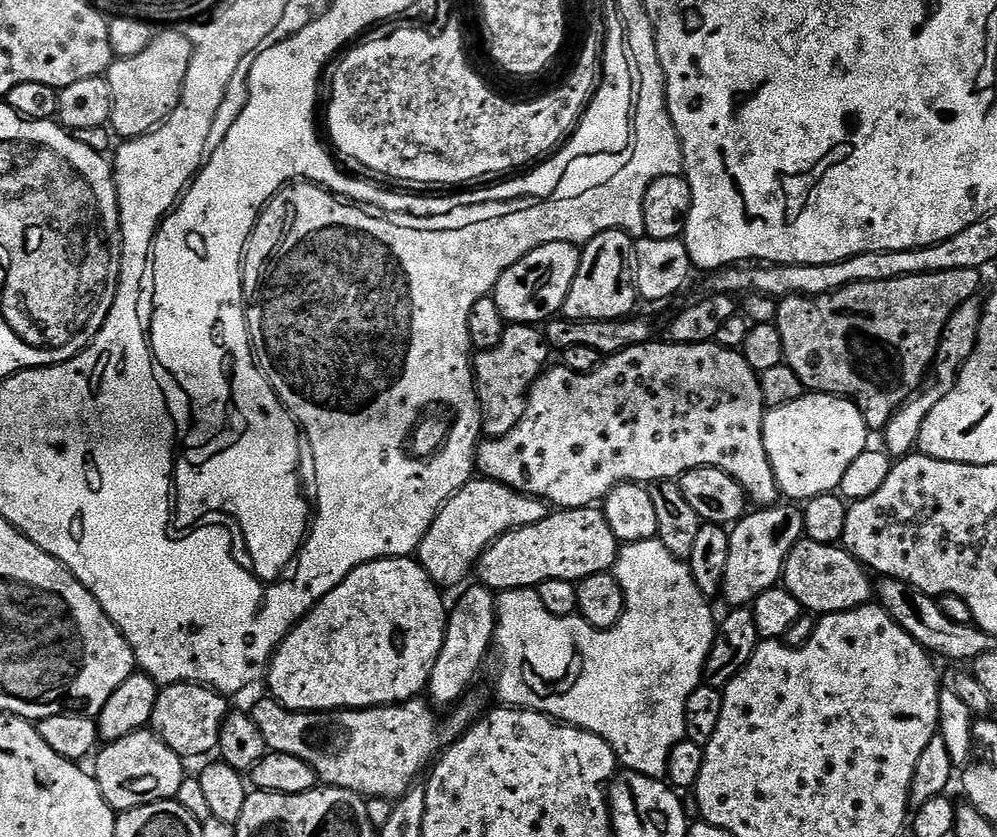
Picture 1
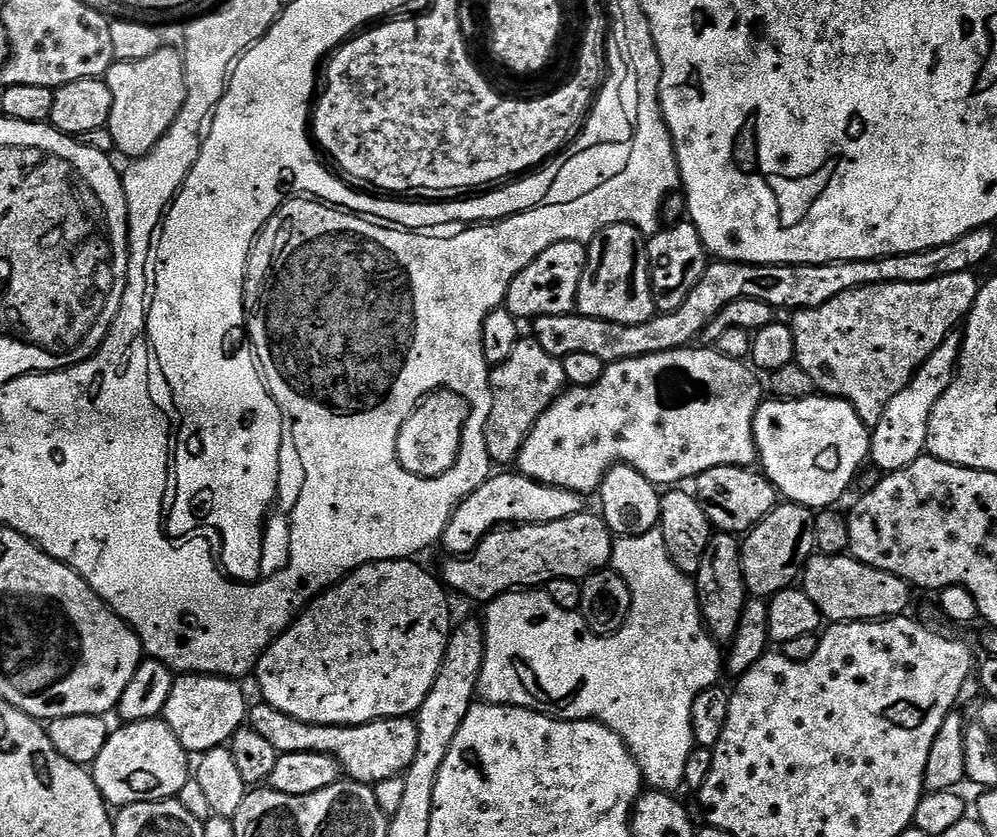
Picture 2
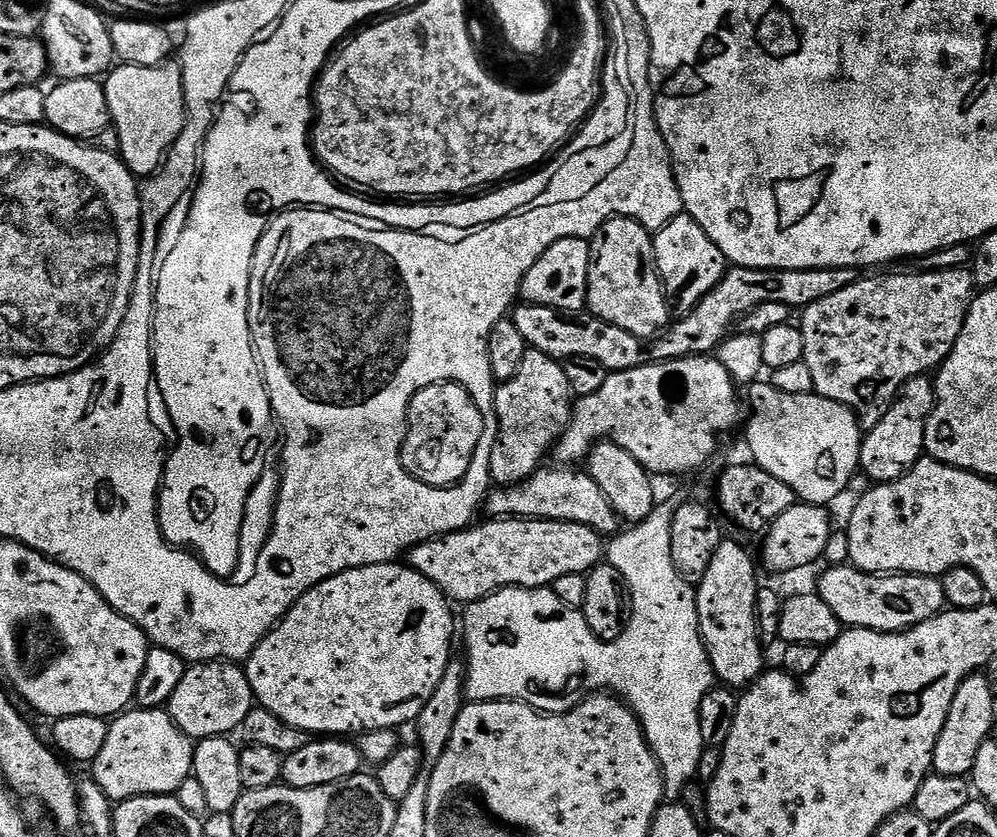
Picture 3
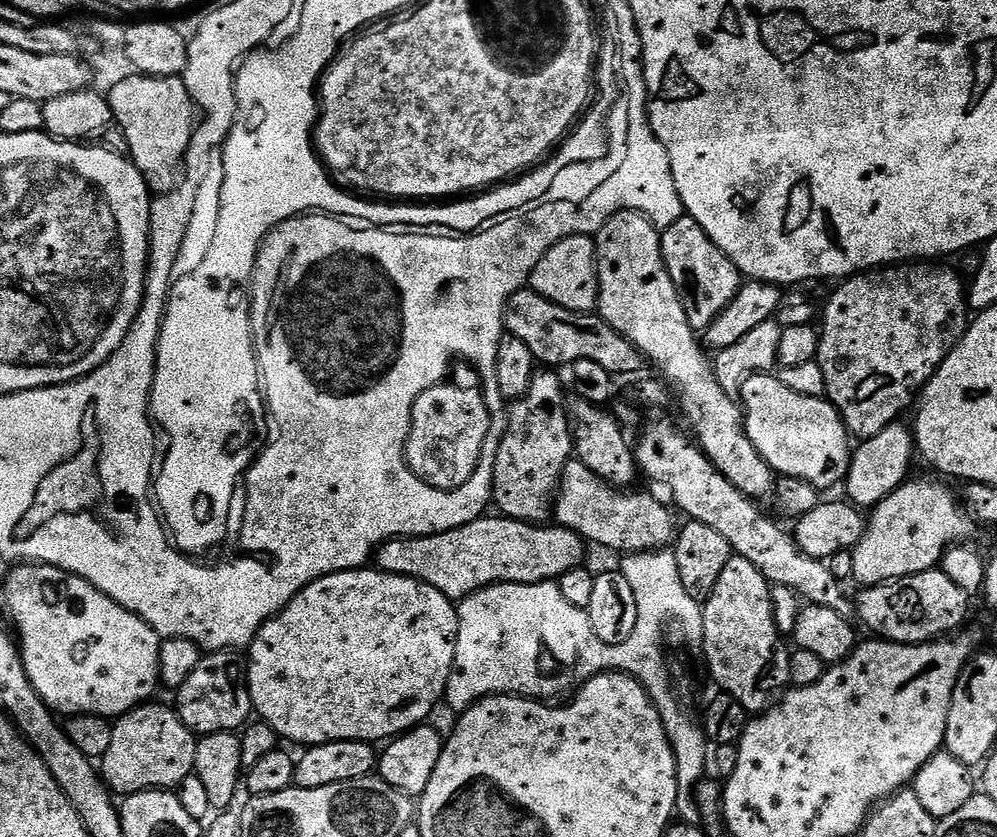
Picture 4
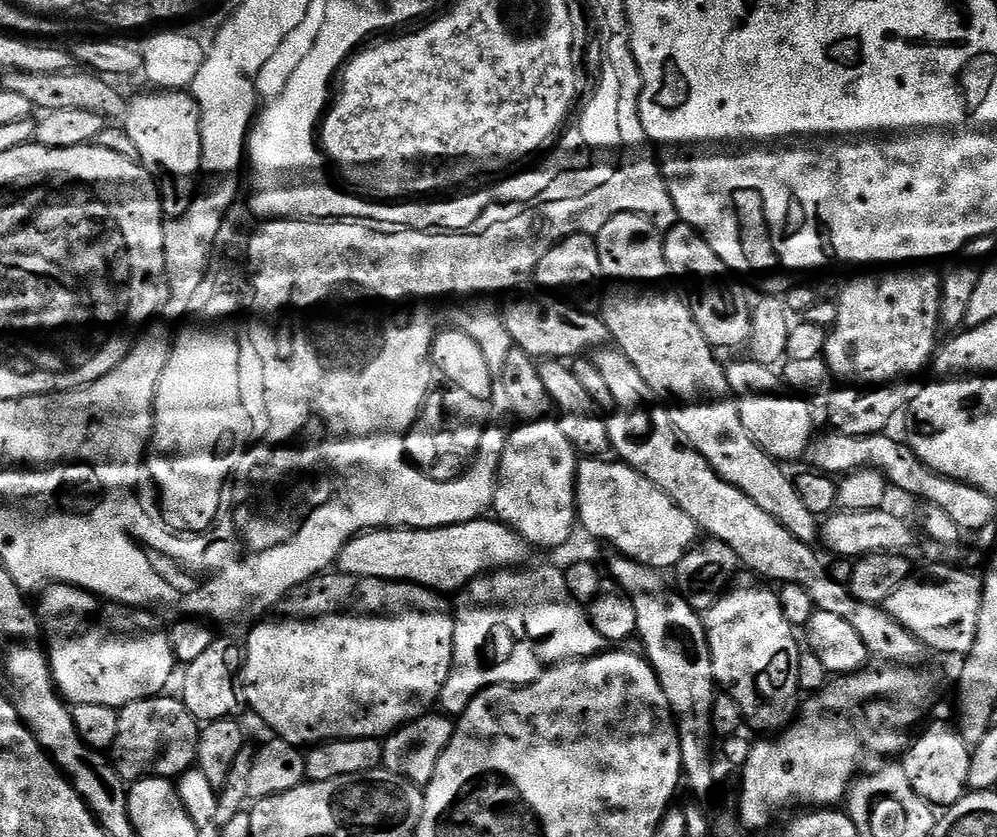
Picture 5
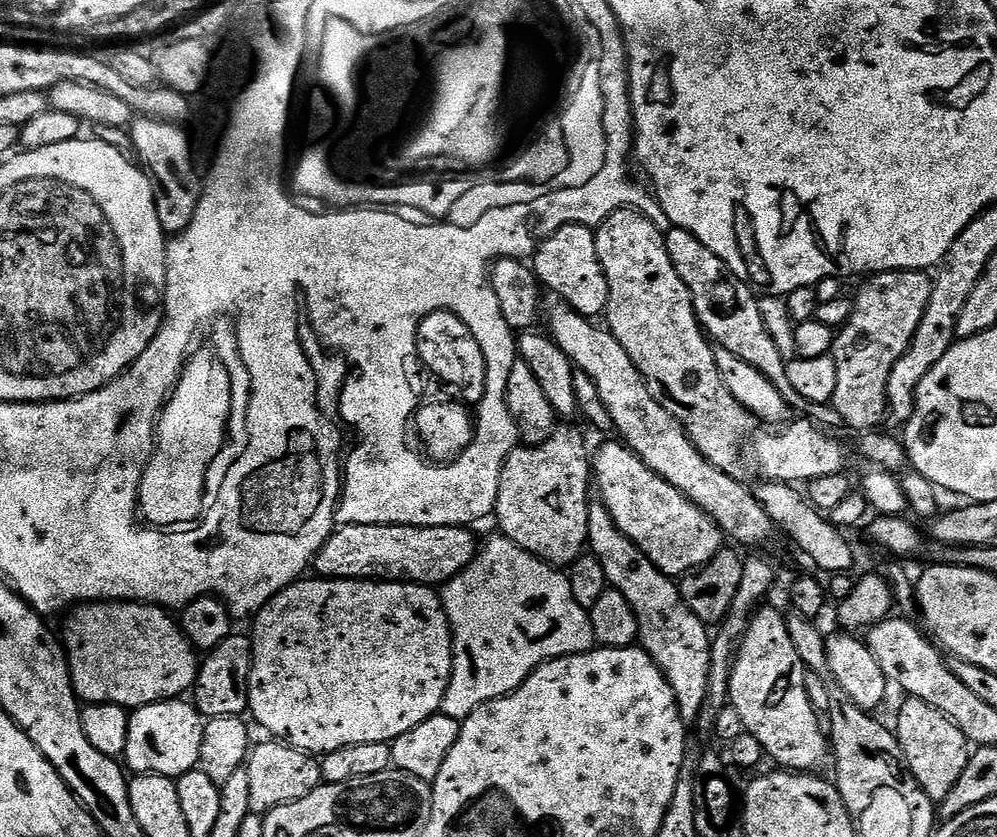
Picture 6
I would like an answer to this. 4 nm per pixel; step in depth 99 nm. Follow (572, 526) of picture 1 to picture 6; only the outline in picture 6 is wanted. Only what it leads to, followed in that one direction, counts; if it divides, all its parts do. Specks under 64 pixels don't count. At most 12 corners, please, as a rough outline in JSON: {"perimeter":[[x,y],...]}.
{"perimeter":[[346,524],[333,580],[443,586],[478,555],[464,526]]}

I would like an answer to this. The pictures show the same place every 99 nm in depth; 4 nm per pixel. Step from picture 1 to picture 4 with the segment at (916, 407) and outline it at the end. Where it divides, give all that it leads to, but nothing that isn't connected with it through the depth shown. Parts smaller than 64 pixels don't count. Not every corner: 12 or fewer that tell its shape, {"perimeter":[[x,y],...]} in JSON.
{"perimeter":[[896,421],[849,459],[847,499],[876,506],[909,477],[913,431]]}

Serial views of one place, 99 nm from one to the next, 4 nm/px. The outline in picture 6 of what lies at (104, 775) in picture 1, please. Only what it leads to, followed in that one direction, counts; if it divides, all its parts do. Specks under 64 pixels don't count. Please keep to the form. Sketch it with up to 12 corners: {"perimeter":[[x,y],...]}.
{"perimeter":[[187,699],[128,718],[122,757],[137,776],[199,765],[205,717]]}

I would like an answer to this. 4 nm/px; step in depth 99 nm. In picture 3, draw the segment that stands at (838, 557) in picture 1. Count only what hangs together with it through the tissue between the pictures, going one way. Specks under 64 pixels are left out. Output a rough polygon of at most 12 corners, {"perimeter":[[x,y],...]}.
{"perimeter":[[825,567],[848,628],[905,632],[945,611],[935,576]]}

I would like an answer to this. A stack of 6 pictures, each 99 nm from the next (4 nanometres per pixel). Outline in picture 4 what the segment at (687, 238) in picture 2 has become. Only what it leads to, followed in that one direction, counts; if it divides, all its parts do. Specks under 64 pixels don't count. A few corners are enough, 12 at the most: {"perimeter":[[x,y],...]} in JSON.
{"perimeter":[[687,214],[660,249],[692,331],[738,294],[741,272]]}

